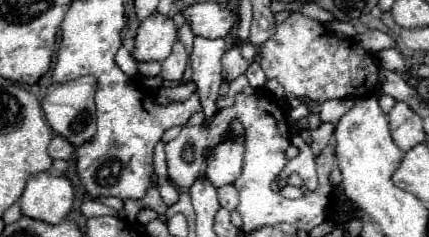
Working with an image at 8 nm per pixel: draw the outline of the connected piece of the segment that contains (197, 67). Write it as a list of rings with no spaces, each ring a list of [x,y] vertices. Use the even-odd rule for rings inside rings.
[[[205,37],[195,39],[195,47],[191,53],[193,83],[201,99],[205,125],[209,125],[209,121],[217,113],[219,87],[223,83],[223,77],[221,77],[221,55],[223,53],[225,53],[223,39],[205,39]]]

